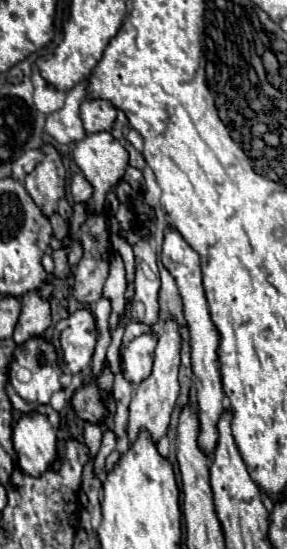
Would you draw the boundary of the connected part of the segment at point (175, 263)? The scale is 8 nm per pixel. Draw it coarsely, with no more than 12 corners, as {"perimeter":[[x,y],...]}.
{"perimeter":[[165,229],[163,265],[189,327],[199,447],[217,445],[225,411],[219,333],[201,285],[199,255]]}

